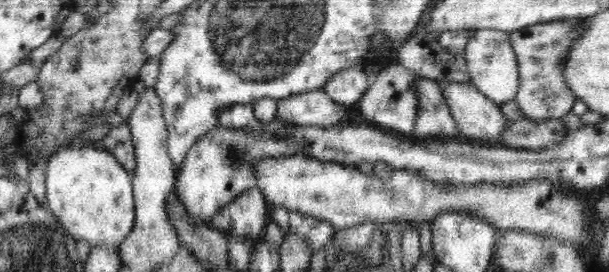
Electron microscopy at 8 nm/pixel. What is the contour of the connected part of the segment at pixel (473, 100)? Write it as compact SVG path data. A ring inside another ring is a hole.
M471 83L441 84L441 87L459 133L472 138L497 140L509 127L510 121L500 106L484 97Z

